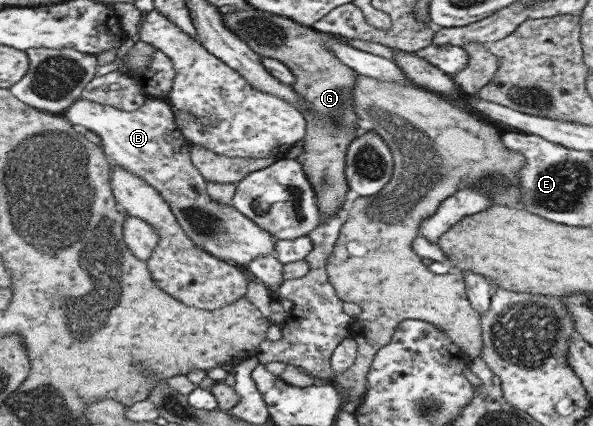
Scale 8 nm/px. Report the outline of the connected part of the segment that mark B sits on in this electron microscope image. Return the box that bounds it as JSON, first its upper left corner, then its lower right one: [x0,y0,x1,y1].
[63,97,275,269]

